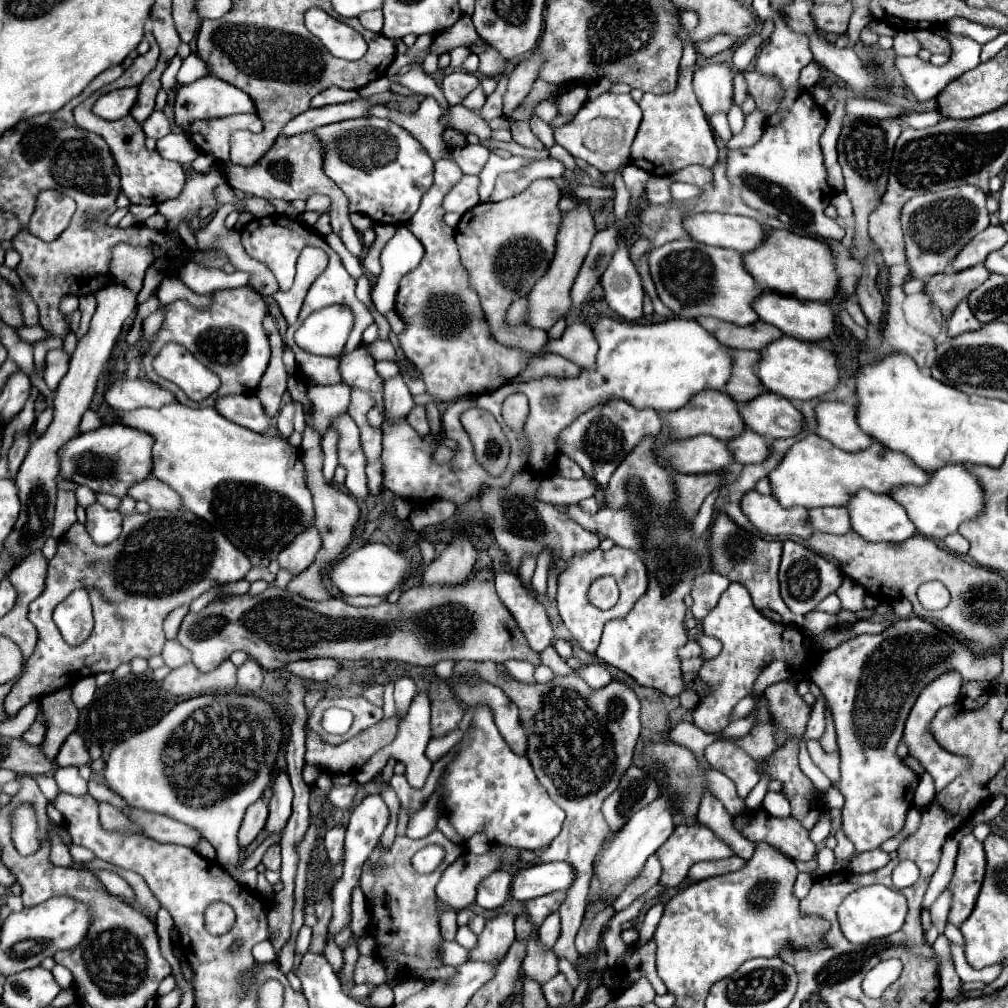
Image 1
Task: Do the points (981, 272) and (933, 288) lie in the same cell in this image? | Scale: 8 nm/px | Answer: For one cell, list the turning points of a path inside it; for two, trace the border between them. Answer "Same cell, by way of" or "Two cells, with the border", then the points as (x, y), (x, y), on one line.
Same cell, by way of (957, 279)

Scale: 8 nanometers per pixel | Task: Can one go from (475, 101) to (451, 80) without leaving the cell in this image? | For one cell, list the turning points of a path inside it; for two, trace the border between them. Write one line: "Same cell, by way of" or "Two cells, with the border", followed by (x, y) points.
Two cells, with the border (462, 104), (462, 101), (480, 84)

